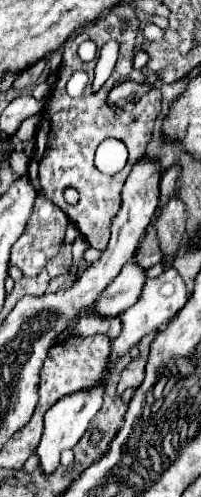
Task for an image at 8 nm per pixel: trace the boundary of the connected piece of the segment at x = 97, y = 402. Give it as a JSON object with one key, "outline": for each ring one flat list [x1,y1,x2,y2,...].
{"outline":[[105,384,95,388,93,392,75,392,73,396,65,396,59,402,55,402,47,412,45,412,45,430,41,436,41,442,37,446,37,456,39,456,39,466,41,474,49,476,57,470,59,466,59,456,65,448,75,448,75,444,81,440,81,436,87,432,89,422,101,408]]}

